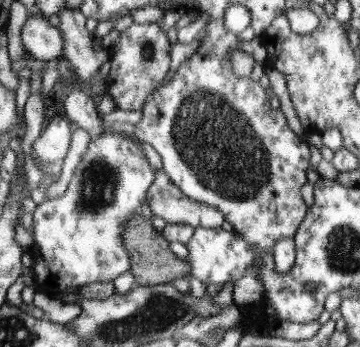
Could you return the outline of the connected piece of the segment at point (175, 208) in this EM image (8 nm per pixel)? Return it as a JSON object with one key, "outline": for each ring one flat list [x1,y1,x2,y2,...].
{"outline":[[154,170,156,180,152,183,150,190,147,192,145,201,152,211,154,217,164,219,168,224,186,224,193,228,217,228,224,223,224,213,210,205,200,204,191,201,184,193,169,179,168,174,163,170]]}

